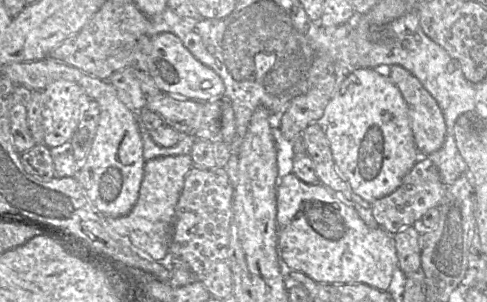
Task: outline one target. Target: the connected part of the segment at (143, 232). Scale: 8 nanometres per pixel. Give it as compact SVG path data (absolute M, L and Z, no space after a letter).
M162 156L145 163L139 195L132 210L120 217L106 217L107 231L114 239L130 244L161 261L169 254L173 235L175 209L187 173L193 168L191 156Z

